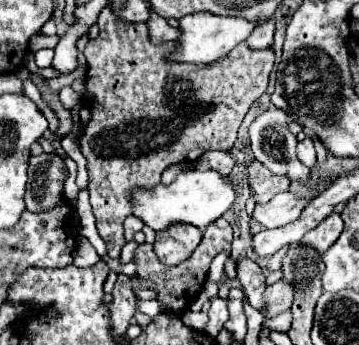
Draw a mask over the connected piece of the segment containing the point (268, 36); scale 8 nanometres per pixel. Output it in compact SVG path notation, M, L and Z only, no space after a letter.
M268 19L264 23L258 23L254 33L248 37L248 45L252 49L266 49L272 45L272 37L274 37L274 19Z

